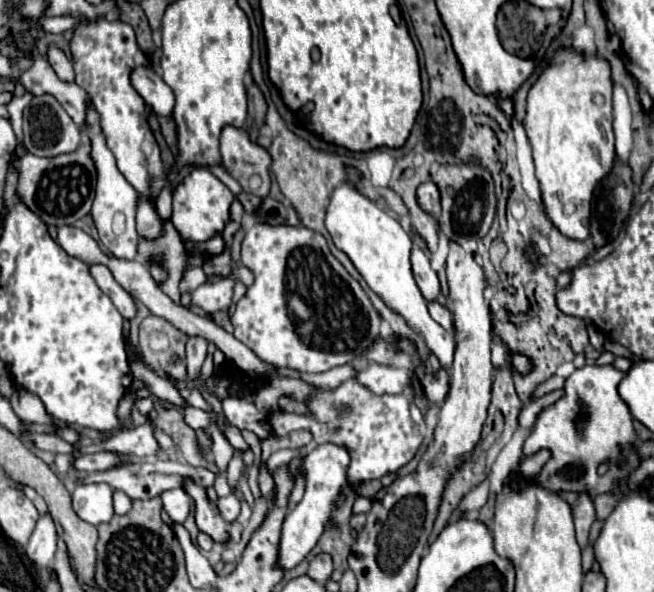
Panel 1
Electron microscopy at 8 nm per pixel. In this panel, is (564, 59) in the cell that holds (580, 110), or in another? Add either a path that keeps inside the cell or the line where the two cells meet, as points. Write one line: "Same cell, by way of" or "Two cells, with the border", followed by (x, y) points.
Same cell, by way of (568, 84)

